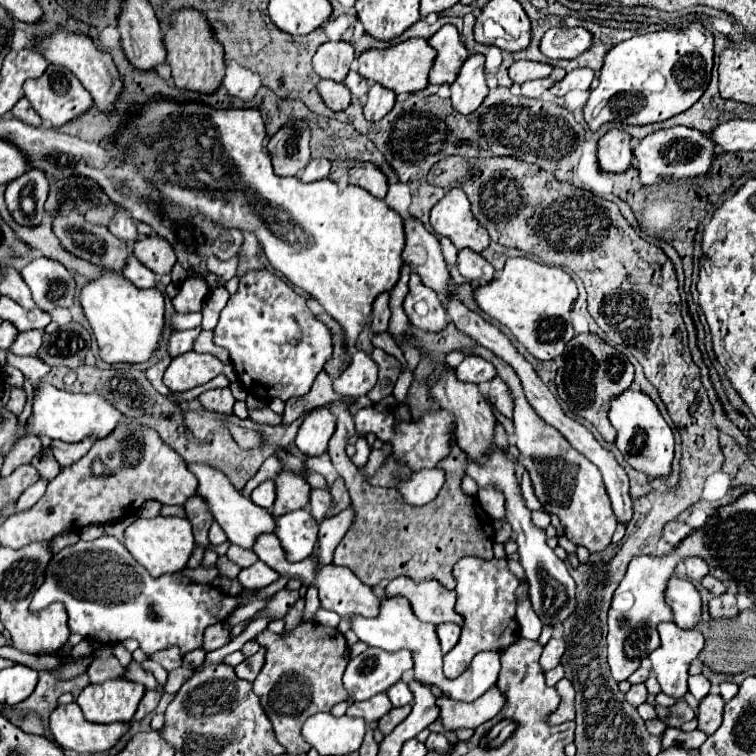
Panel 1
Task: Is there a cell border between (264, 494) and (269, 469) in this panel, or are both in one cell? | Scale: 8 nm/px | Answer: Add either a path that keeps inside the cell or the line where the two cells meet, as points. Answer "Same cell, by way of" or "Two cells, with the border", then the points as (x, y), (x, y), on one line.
Two cells, with the border (250, 497), (252, 495), (252, 492), (254, 491), (254, 488), (257, 488), (260, 484), (262, 484), (262, 482), (275, 479)

